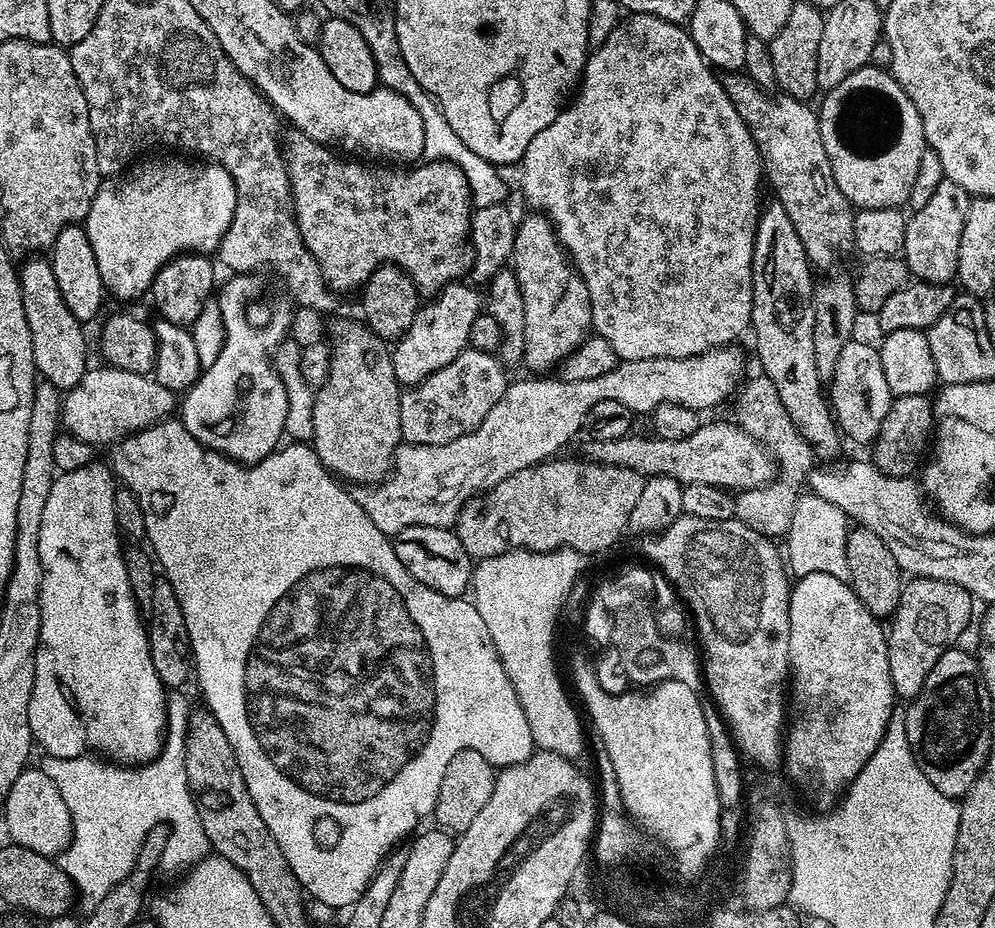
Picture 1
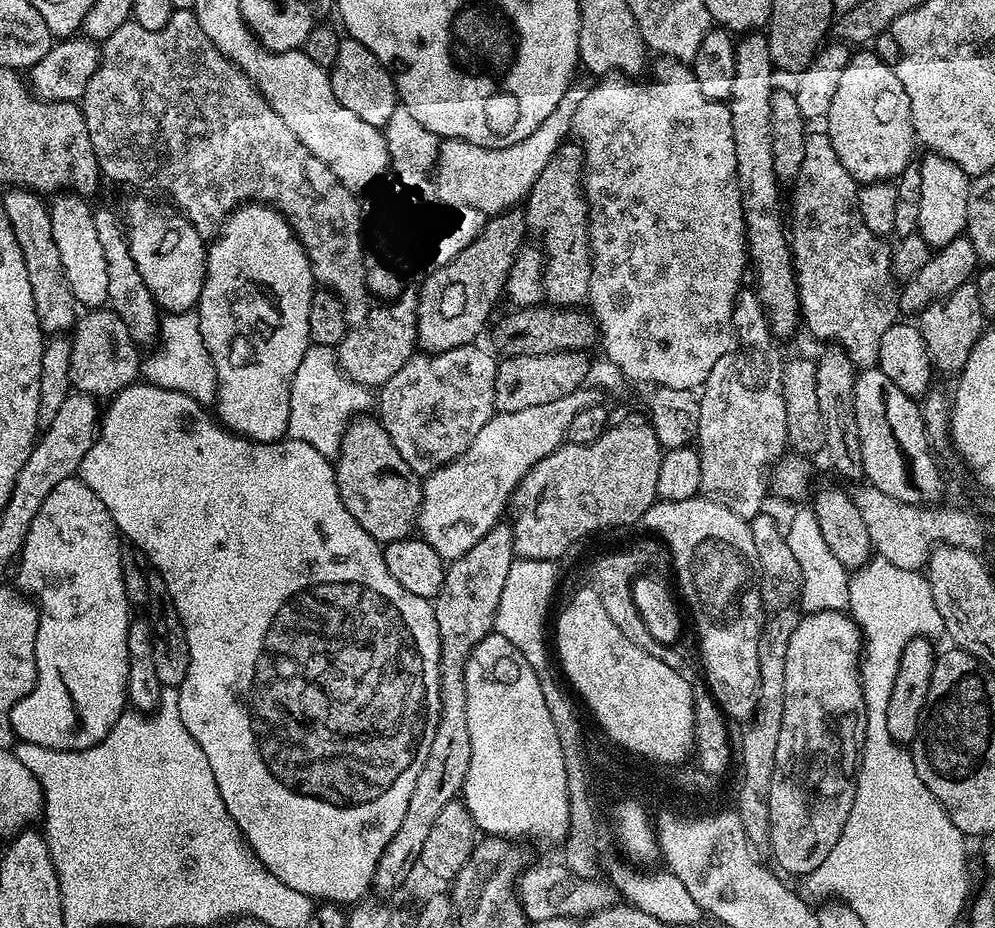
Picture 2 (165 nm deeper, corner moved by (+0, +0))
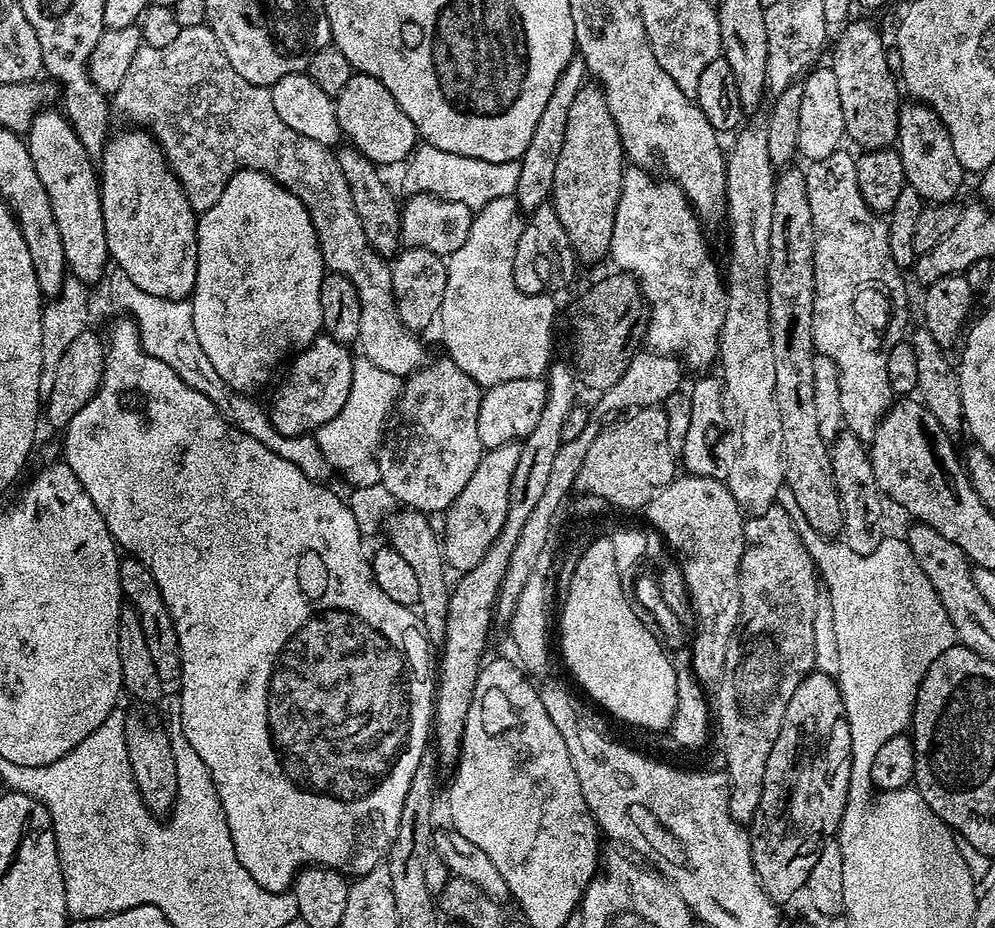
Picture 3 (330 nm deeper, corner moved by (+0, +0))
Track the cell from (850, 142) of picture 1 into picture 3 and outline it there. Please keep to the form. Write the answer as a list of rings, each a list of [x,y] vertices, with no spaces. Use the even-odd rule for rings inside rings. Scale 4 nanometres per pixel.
[[[854,20],[839,29],[840,37],[832,52],[831,79],[838,86],[844,131],[849,141],[852,139],[854,143],[861,144],[861,149],[887,148],[897,139],[900,130],[901,89],[897,77],[886,66],[886,41],[880,37],[879,30],[864,20]]]

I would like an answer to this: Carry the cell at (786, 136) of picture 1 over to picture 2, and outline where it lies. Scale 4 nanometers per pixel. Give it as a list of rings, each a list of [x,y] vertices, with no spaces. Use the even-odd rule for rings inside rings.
[[[813,131],[806,138],[806,158],[802,162],[802,170],[798,170],[794,187],[796,189],[792,192],[793,224],[790,224],[790,243],[796,270],[796,285],[800,291],[800,314],[803,327],[805,329],[808,327],[818,339],[828,340],[824,342],[831,342],[833,345],[843,348],[857,369],[863,370],[873,367],[878,358],[878,345],[882,342],[882,334],[886,334],[886,330],[890,330],[890,326],[897,324],[898,317],[901,315],[898,284],[892,275],[892,248],[888,244],[889,241],[875,236],[867,228],[866,222],[862,222],[862,214],[858,210],[858,182],[848,173],[846,166],[842,166],[838,154],[834,154],[834,146],[830,142],[830,138],[823,131]]]

